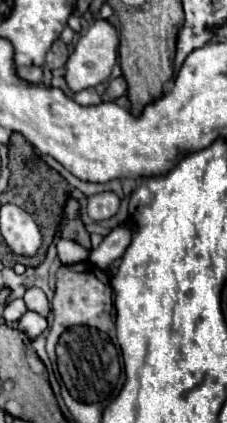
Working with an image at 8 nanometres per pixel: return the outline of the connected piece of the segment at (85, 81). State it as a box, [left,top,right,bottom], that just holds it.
[66,20,120,92]

